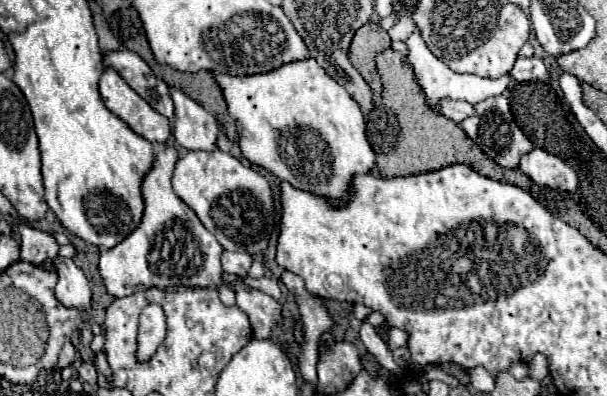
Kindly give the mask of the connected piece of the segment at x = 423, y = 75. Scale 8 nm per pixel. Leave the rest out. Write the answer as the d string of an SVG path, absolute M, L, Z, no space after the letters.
M415 32L411 34L407 40L407 62L411 64L413 72L415 72L415 80L417 84L421 86L421 90L425 92L425 100L427 100L427 106L429 108L437 108L441 100L445 98L451 98L451 100L465 100L469 104L475 104L475 102L483 102L491 96L499 96L503 94L503 90L507 88L509 84L509 76L503 76L503 78L497 78L497 80L489 80L489 78L481 78L481 76L473 76L473 74L457 74L457 72L451 72L441 60L437 60L431 50L427 48L427 44L423 42L421 34Z

